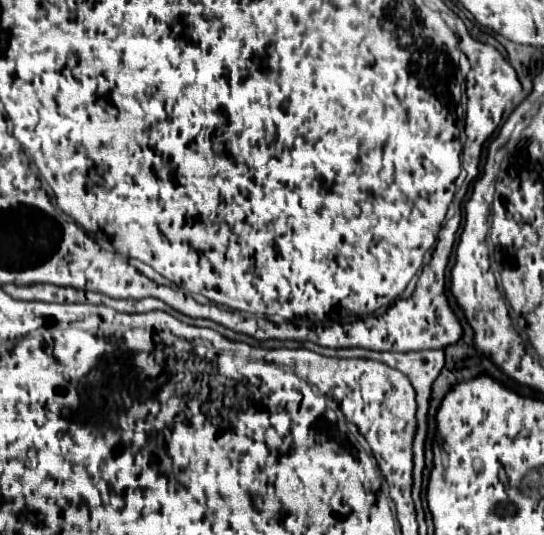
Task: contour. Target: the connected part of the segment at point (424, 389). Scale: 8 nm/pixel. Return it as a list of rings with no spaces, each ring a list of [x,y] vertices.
[[[365,350],[365,358],[373,358],[379,362],[385,362],[387,366],[393,366],[395,370],[403,372],[411,386],[415,388],[417,396],[417,418],[425,420],[427,416],[427,406],[429,406],[429,394],[431,394],[431,384],[439,376],[445,356],[443,350],[421,350],[421,352],[371,352]]]

